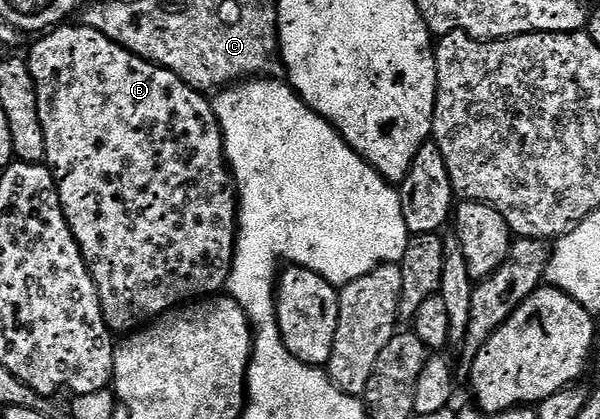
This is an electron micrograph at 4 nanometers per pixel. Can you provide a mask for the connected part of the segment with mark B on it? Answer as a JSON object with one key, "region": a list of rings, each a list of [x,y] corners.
{"region":[[[59,26],[46,34],[40,35],[39,40],[31,48],[31,56],[26,57],[27,65],[31,71],[31,77],[35,83],[35,93],[37,94],[37,110],[39,111],[39,121],[43,127],[43,137],[45,138],[45,150],[47,155],[45,163],[55,176],[55,183],[59,186],[59,201],[63,207],[63,213],[67,219],[67,224],[71,228],[71,233],[75,235],[75,241],[79,243],[79,253],[83,255],[83,261],[91,272],[91,277],[95,283],[95,288],[99,291],[99,304],[103,308],[103,320],[111,329],[112,333],[130,334],[156,320],[160,316],[170,313],[172,308],[180,307],[188,302],[202,300],[209,296],[222,293],[227,286],[227,279],[231,273],[231,264],[235,261],[235,238],[237,235],[237,189],[235,181],[231,175],[231,169],[227,162],[227,154],[223,151],[223,131],[219,129],[219,119],[215,116],[215,110],[210,99],[206,100],[202,91],[189,87],[177,74],[173,74],[168,68],[162,68],[159,64],[150,64],[148,60],[143,60],[139,56],[134,56],[127,48],[122,48],[120,44],[115,44],[105,34],[86,26],[79,28],[67,28]]]}

